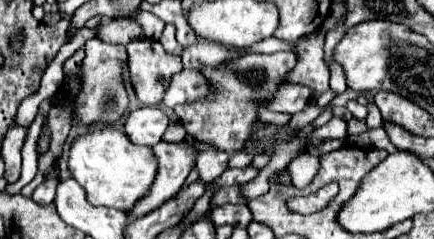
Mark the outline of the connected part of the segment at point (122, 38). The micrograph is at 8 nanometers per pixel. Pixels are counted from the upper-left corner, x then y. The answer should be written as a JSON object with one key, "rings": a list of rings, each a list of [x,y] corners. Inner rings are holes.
{"rings":[[[127,18],[101,22],[97,26],[97,38],[103,42],[111,42],[111,44],[123,44],[125,46],[131,40],[137,40],[141,36],[143,36],[141,26],[139,24],[133,26],[133,20],[127,20]]]}

